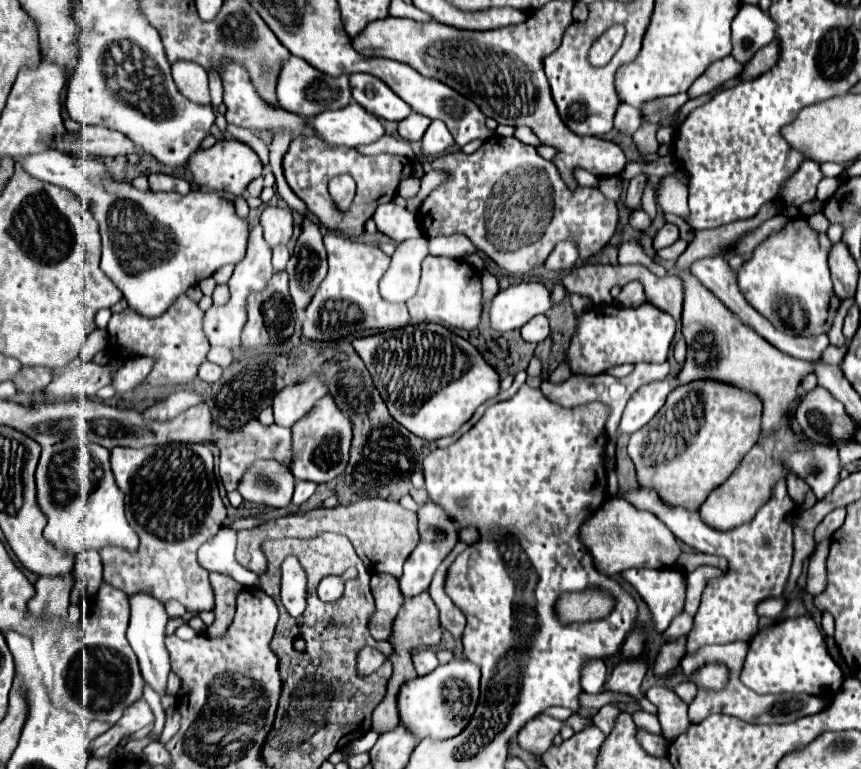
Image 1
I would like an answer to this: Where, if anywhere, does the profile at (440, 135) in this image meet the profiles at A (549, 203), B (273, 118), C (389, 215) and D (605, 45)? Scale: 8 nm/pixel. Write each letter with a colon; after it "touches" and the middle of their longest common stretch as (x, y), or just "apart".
A: touches (444, 153)
B: apart
C: apart
D: apart

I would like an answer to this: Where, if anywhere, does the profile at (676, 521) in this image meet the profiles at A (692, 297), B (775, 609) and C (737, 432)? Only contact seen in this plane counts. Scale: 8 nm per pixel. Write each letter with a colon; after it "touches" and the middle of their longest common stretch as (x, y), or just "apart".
A: touches (744, 523)
B: touches (764, 599)
C: touches (664, 500)

